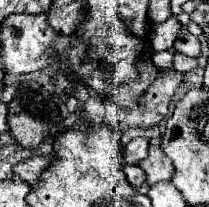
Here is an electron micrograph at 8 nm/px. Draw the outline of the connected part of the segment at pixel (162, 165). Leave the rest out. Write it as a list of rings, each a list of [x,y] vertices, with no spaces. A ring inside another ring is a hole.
[[[149,140],[149,154],[145,160],[139,162],[139,166],[147,174],[147,186],[161,182],[161,180],[171,180],[173,176],[173,164],[161,150],[159,140]]]

